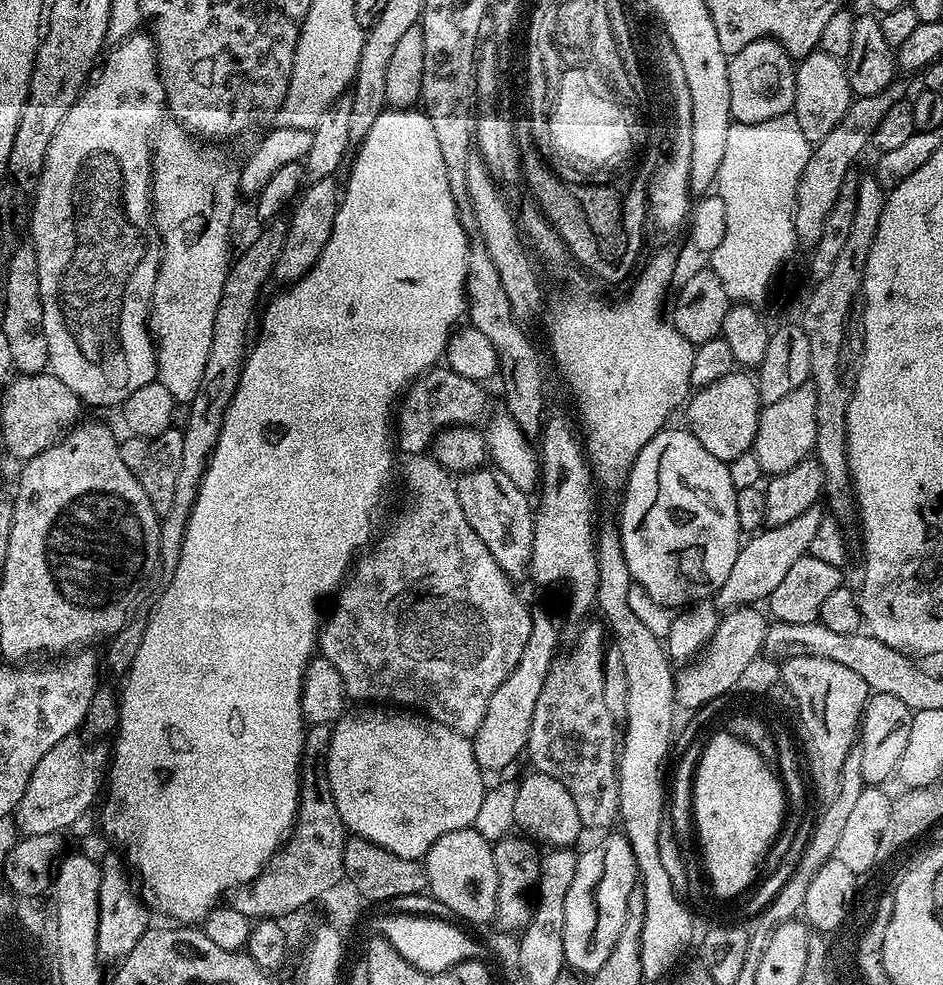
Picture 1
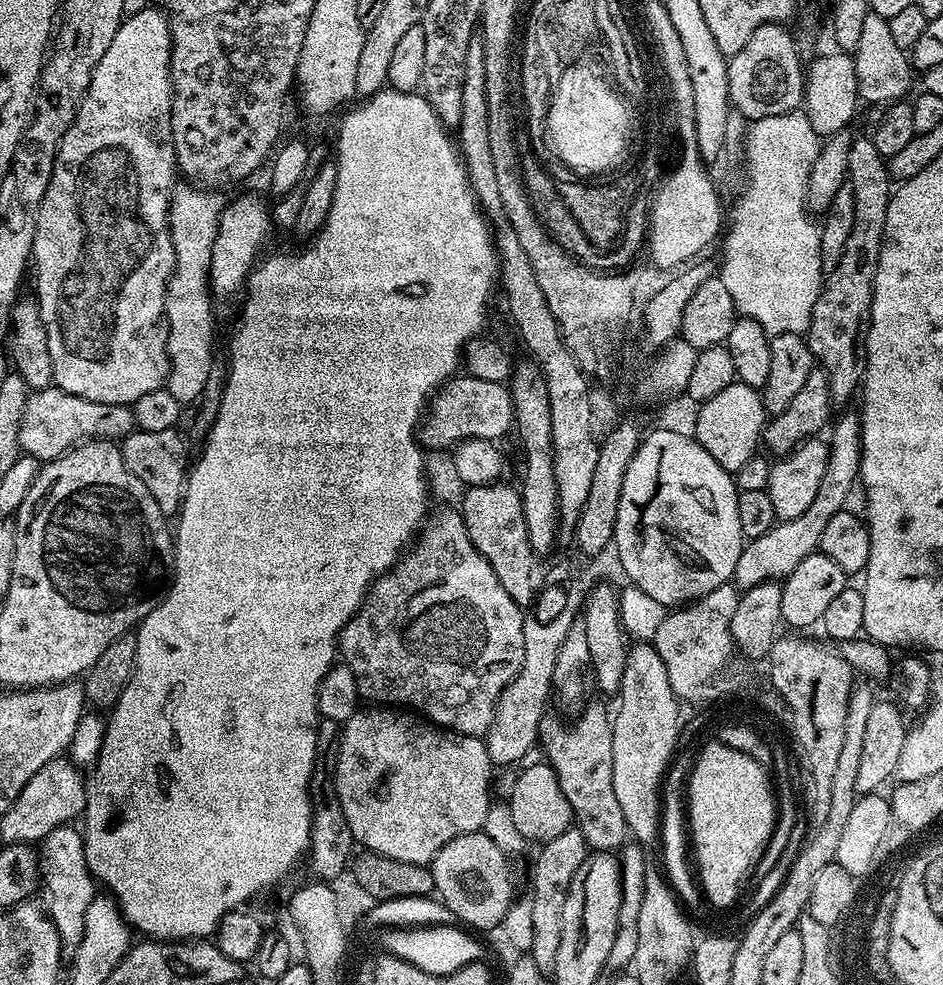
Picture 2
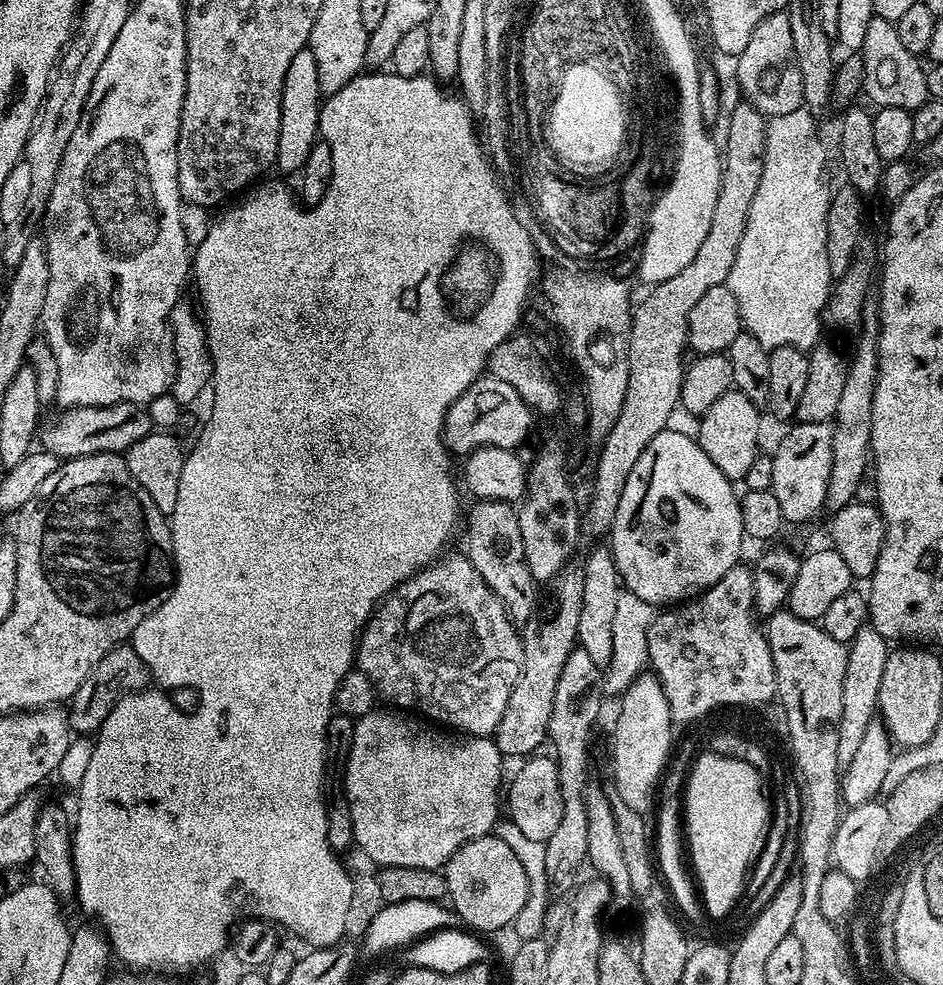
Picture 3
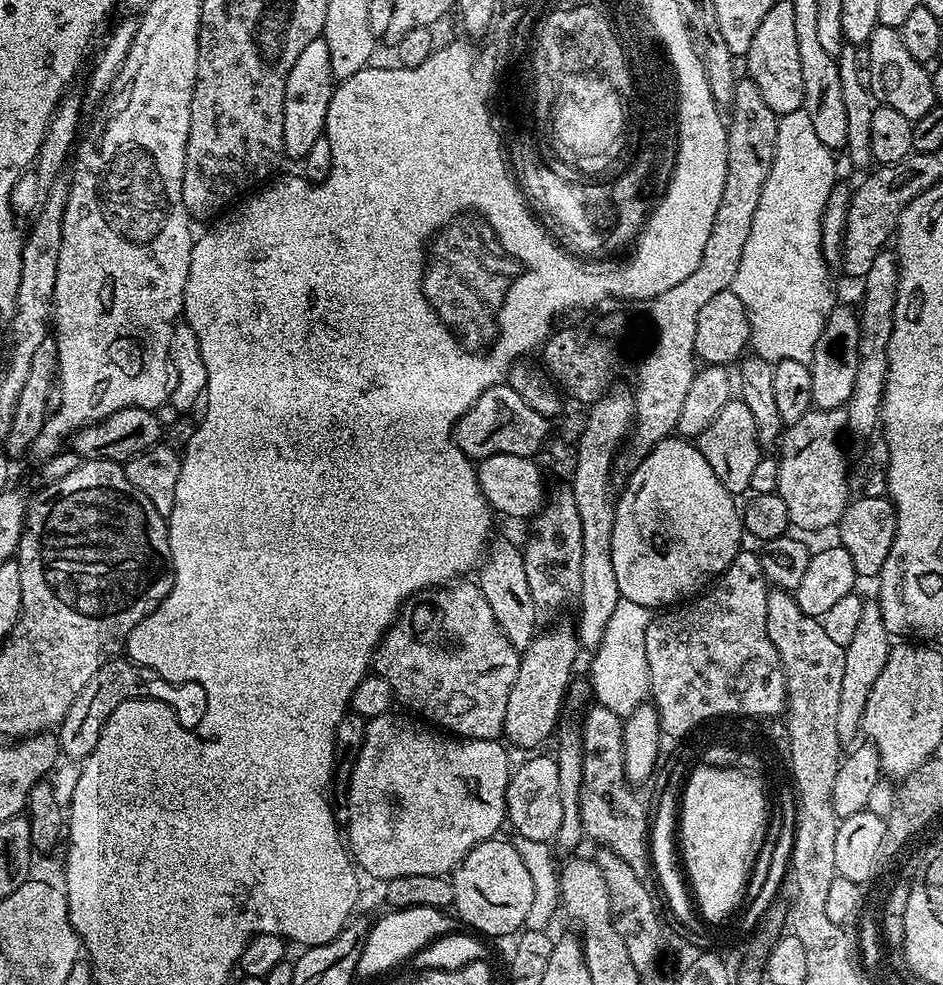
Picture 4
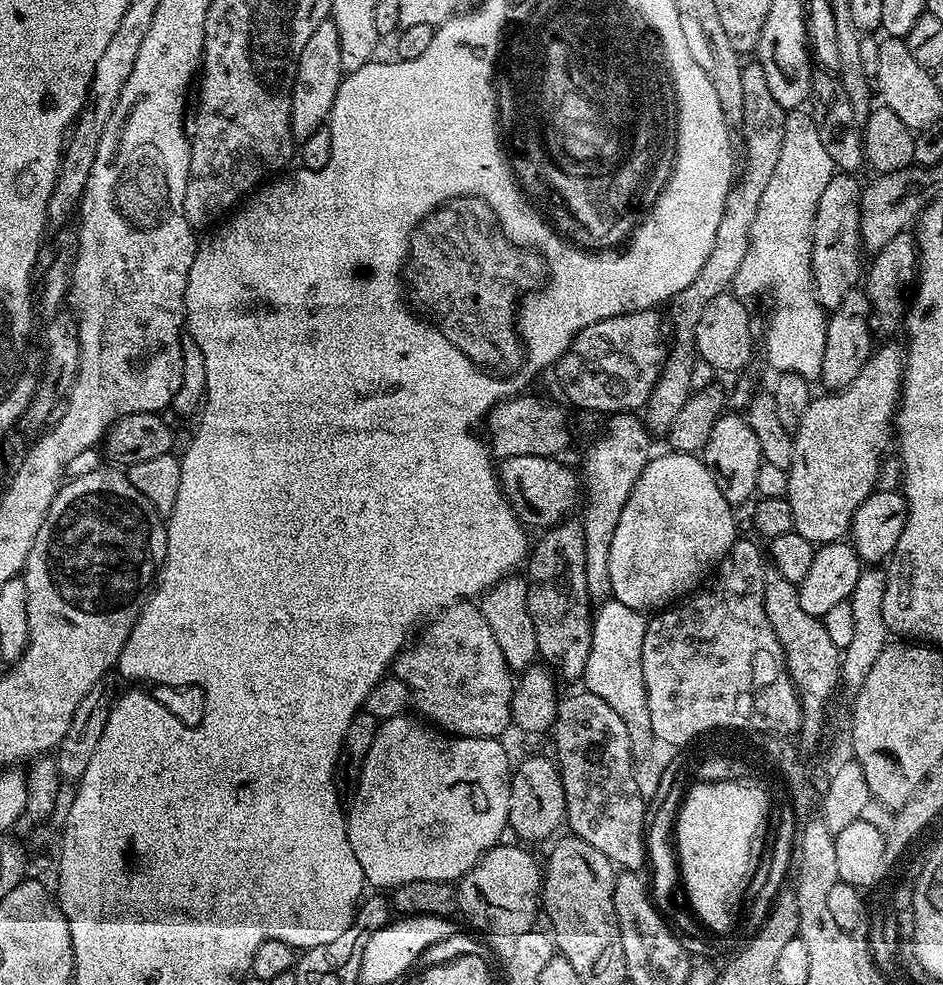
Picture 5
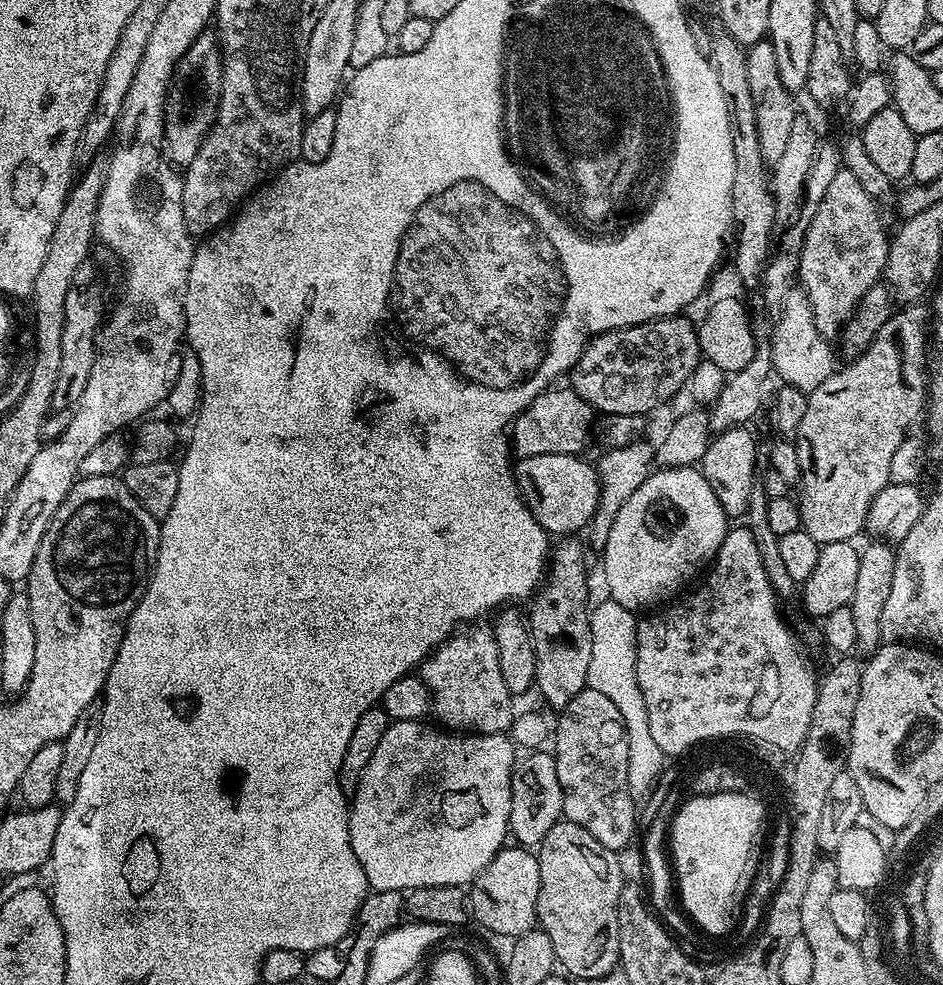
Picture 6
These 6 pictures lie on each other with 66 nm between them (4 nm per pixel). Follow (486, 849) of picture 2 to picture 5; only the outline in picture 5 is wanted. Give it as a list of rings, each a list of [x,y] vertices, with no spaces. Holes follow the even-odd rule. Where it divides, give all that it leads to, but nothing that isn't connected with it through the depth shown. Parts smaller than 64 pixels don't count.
[[[513,843],[497,844],[458,881],[459,915],[464,915],[478,931],[493,932],[505,938],[533,931],[542,887],[542,868],[538,860],[536,864],[527,847]]]

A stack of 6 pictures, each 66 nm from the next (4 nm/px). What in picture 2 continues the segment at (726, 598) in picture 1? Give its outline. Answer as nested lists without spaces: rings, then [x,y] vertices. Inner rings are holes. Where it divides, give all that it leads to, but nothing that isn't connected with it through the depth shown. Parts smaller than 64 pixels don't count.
[[[844,410],[840,417],[831,423],[832,434],[827,437],[828,465],[826,474],[822,474],[822,482],[818,485],[818,494],[814,494],[814,502],[806,506],[805,512],[798,518],[790,518],[777,522],[766,534],[745,543],[742,554],[738,558],[734,584],[737,589],[747,590],[764,583],[766,580],[783,581],[789,576],[810,553],[820,547],[822,530],[834,514],[845,511],[848,495],[852,487],[857,487],[860,479],[860,463],[862,462],[862,442],[860,441],[860,414],[856,410]]]

